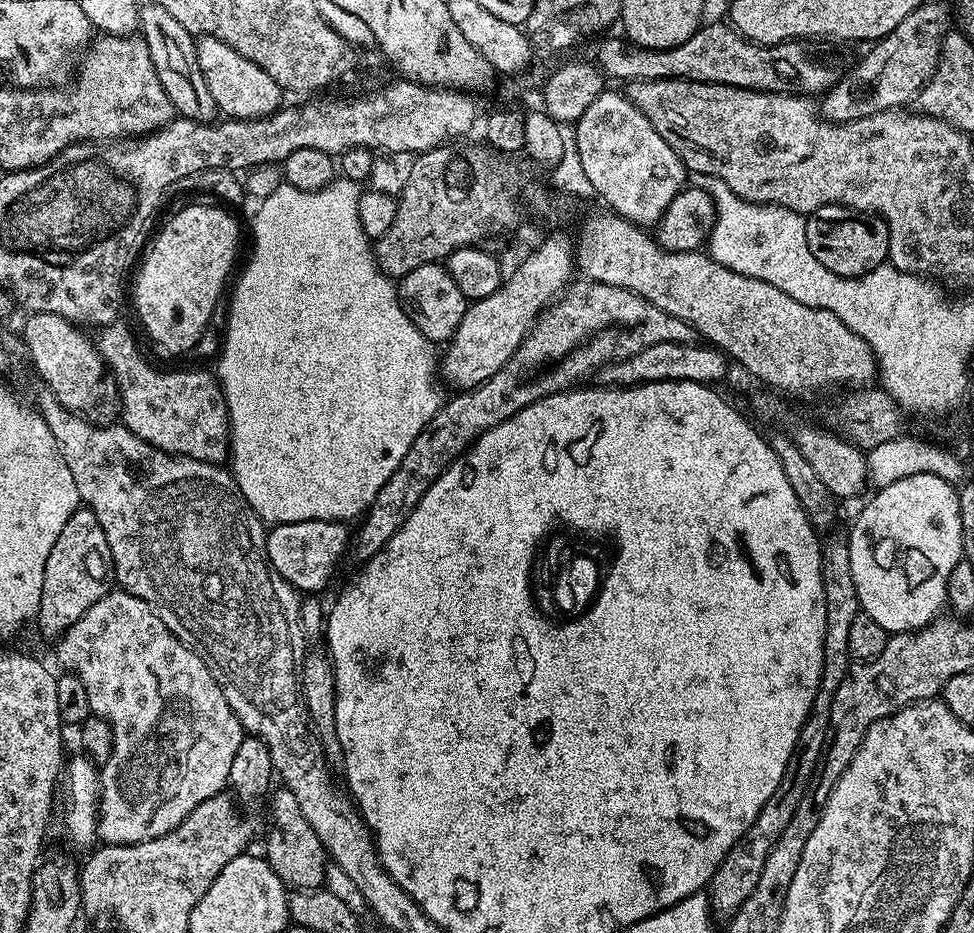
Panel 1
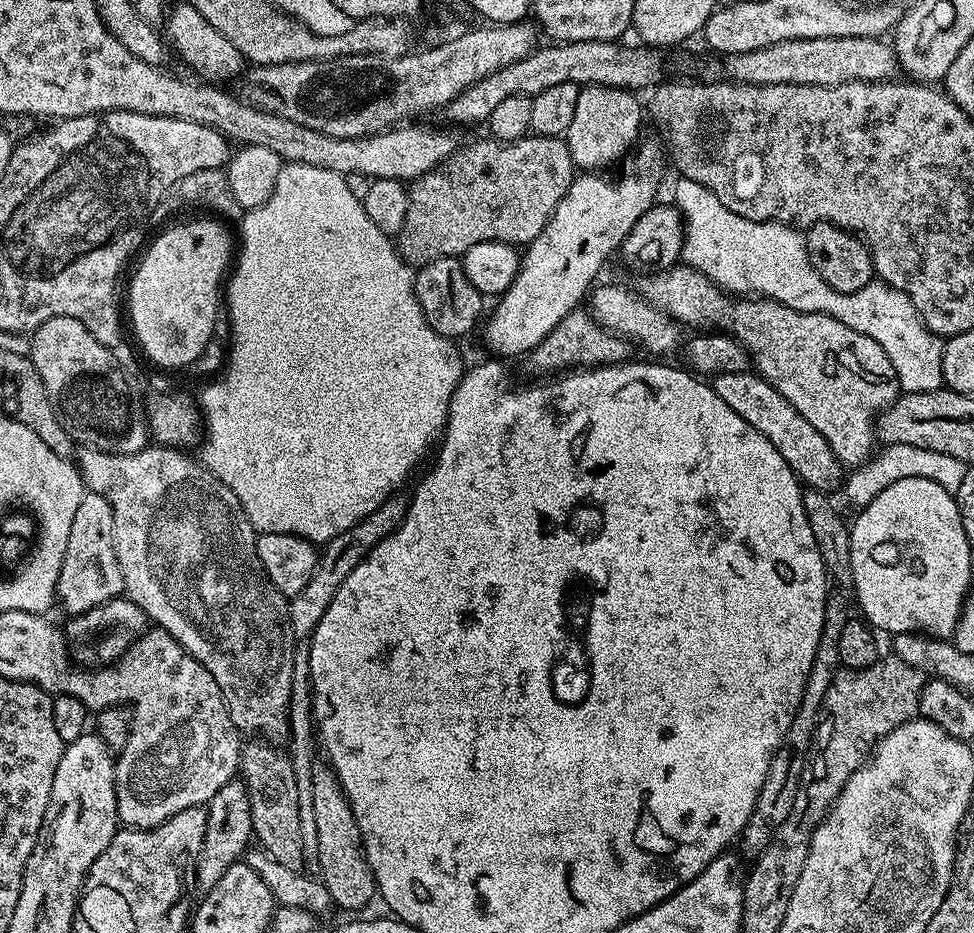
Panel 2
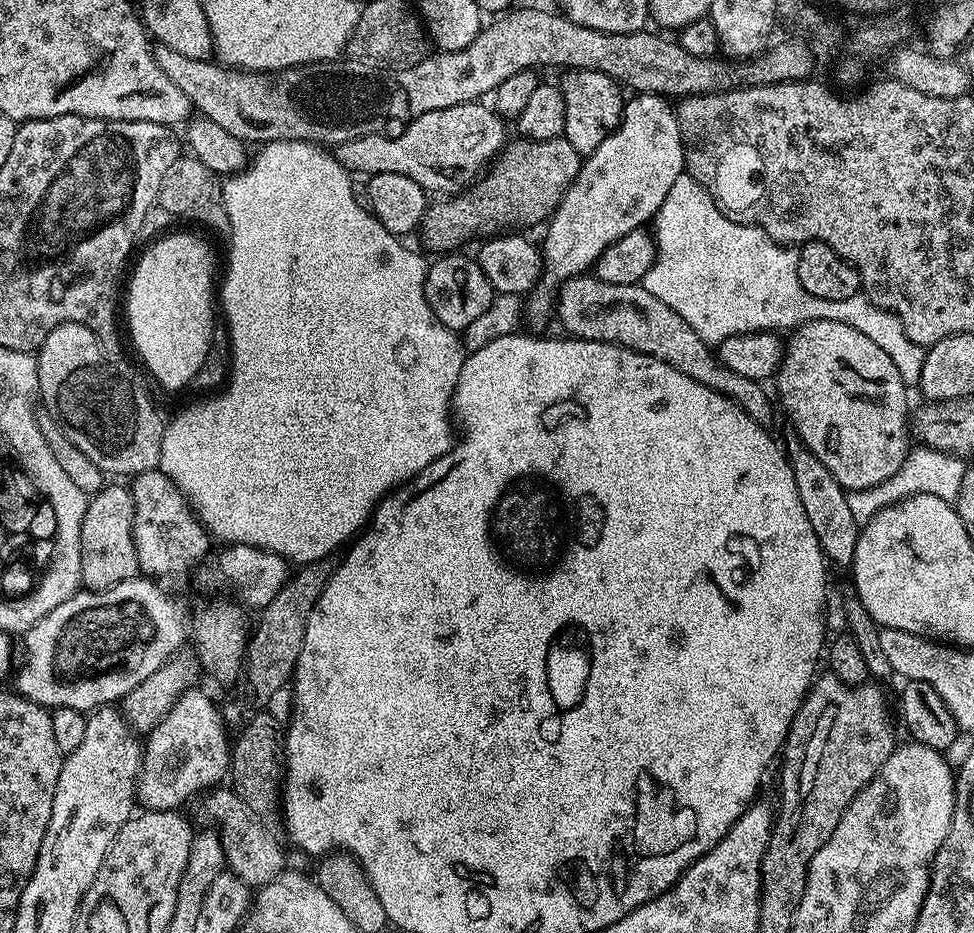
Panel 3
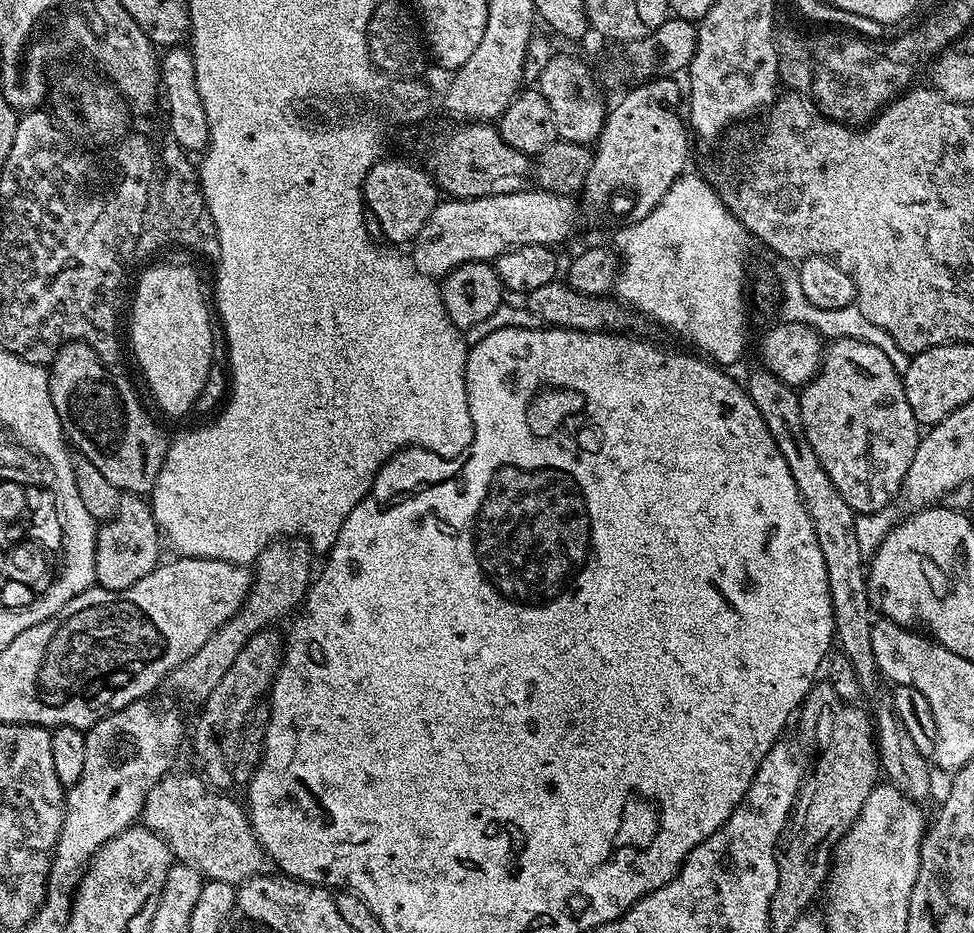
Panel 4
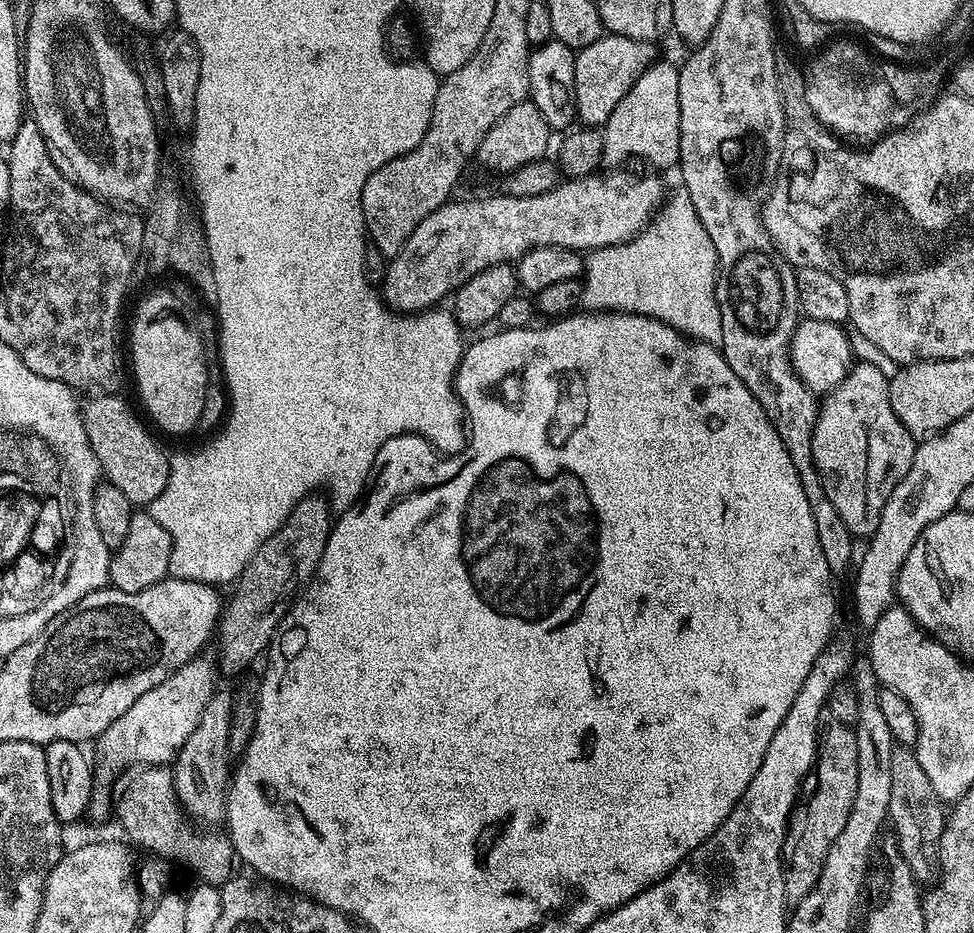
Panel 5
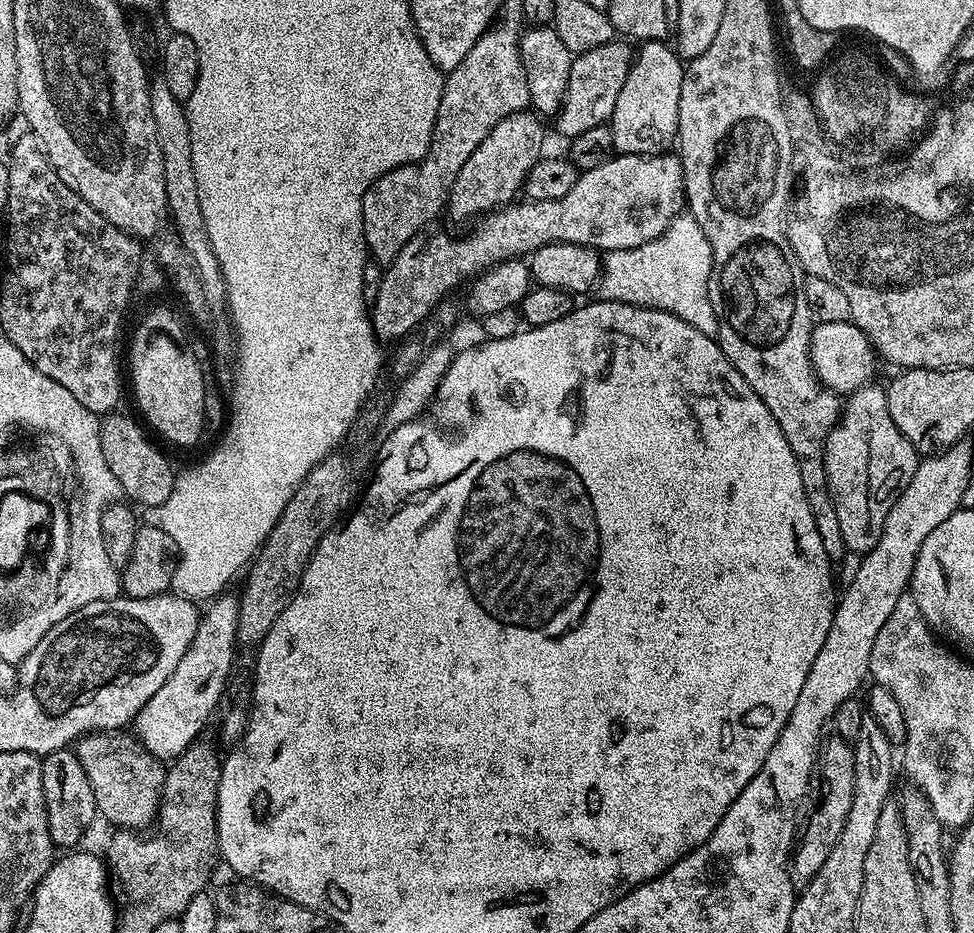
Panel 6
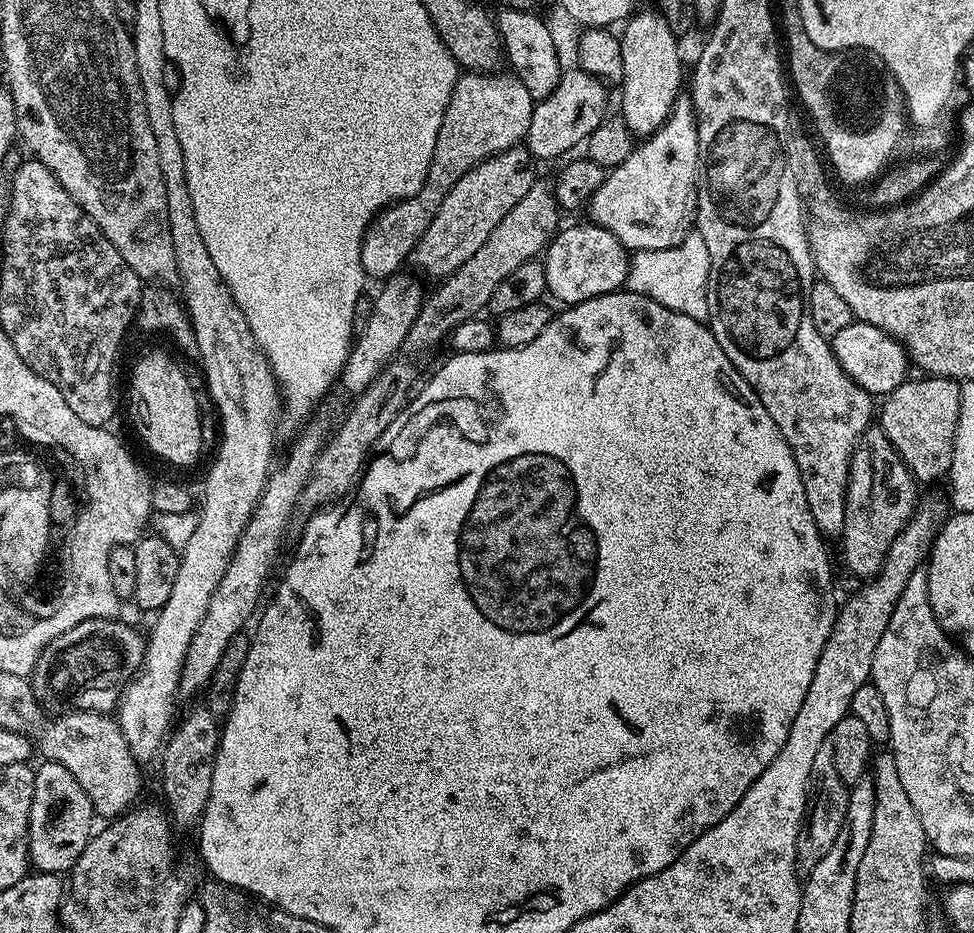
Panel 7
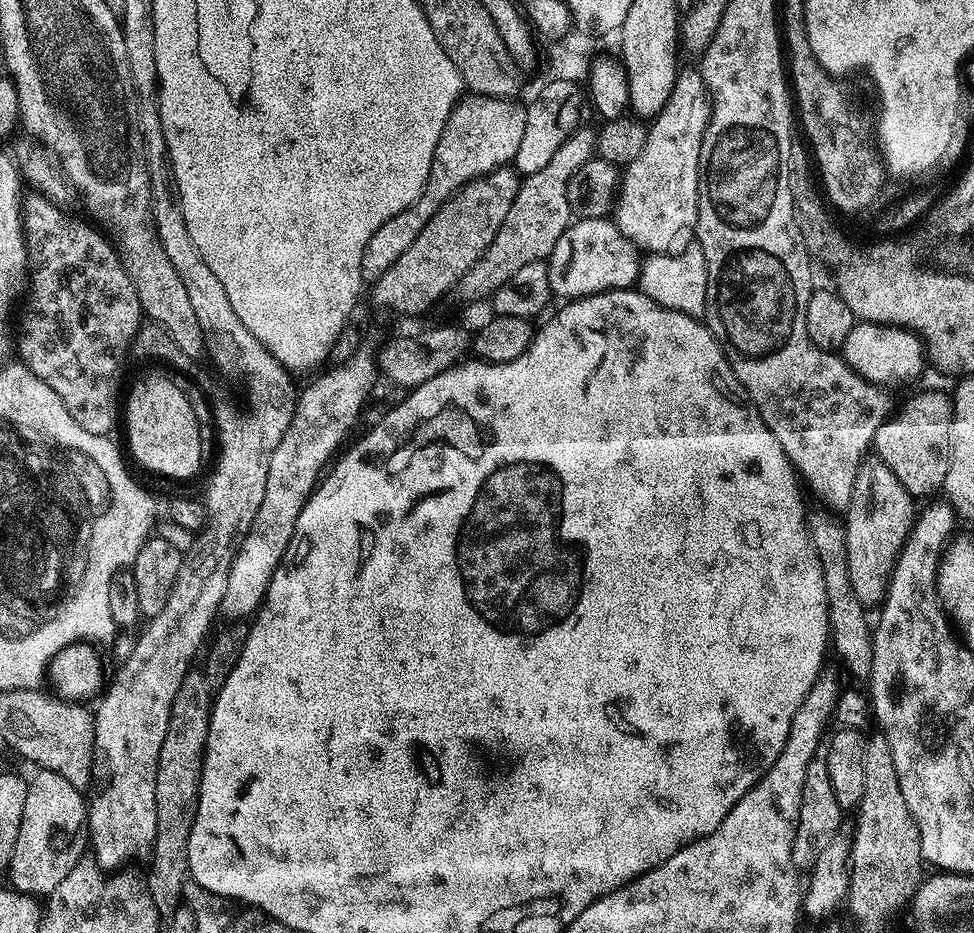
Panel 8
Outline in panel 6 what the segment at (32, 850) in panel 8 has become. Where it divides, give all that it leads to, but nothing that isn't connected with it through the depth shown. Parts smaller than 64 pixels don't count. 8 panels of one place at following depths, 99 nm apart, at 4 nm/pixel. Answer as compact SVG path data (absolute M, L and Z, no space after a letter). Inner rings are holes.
M60 749L41 759L43 797L46 798L47 824L50 826L51 840L55 847L68 850L77 847L88 826L97 819L89 779L82 764L78 762L75 751Z

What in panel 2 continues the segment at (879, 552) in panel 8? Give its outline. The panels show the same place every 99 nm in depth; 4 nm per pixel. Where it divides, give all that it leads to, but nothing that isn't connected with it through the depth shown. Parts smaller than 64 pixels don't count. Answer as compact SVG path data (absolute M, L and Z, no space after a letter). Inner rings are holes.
M673 266L663 274L644 274L639 277L638 291L648 303L655 308L661 308L673 320L681 325L693 324L696 330L708 330L715 326L725 334L731 334L743 348L748 349L750 364L758 375L822 438L828 440L830 450L844 466L859 466L873 455L874 429L876 418L901 395L899 380L890 358L886 358L886 350L874 342L874 338L866 338L866 334L858 334L858 330L850 330L846 322L838 322L830 314L821 312L799 312L776 300L763 298L736 298L716 285L713 280L706 278L697 268Z

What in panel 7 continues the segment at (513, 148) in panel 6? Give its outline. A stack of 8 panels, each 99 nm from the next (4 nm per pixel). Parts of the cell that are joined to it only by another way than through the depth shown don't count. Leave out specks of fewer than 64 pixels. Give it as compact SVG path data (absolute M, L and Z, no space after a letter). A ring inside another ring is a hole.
M517 146L491 156L478 166L474 166L458 182L454 182L454 190L442 198L442 206L438 206L438 214L430 222L426 234L416 244L414 264L428 276L443 278L448 276L462 262L466 262L490 238L490 230L510 214L510 210L518 202L518 198L526 198L526 190L538 183L538 176L532 169L534 157L527 147Z

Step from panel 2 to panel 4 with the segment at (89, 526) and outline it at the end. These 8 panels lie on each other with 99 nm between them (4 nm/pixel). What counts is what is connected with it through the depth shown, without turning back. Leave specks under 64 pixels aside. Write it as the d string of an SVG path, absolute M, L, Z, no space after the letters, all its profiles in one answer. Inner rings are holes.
M140 494L121 495L115 515L103 521L96 530L96 584L111 592L121 592L134 586L134 582L142 582L142 578L146 578L146 574L153 572L161 563L160 544L162 533L152 517L151 503Z

